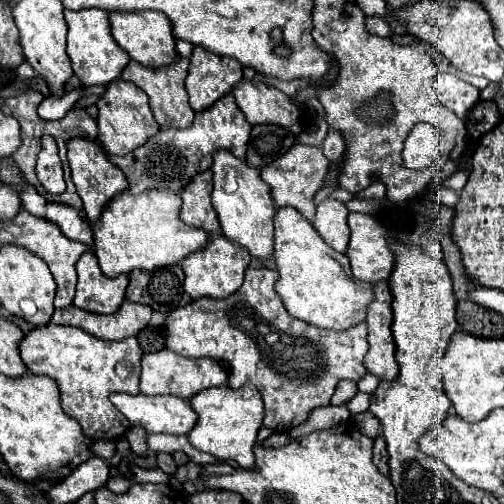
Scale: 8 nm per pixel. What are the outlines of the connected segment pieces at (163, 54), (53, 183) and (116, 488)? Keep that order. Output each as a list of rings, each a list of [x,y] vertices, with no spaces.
[[[139,10],[139,12],[111,12],[109,14],[111,34],[115,42],[139,64],[149,68],[167,66],[177,56],[175,52],[175,38],[171,34],[171,22],[165,14],[155,10]]]
[[[43,136],[43,148],[37,158],[37,174],[39,182],[45,186],[49,194],[63,194],[65,192],[65,180],[63,180],[63,168],[61,160],[57,156],[57,144],[51,136]]]
[[[115,476],[110,477],[108,484],[106,484],[105,486],[109,488],[112,492],[120,494],[126,492],[129,489],[130,485],[131,481],[126,477],[124,478],[121,476]]]

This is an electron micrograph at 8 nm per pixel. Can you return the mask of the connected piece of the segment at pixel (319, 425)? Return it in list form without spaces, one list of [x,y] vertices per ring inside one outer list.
[[[329,404],[327,408],[317,408],[303,424],[299,424],[299,428],[293,428],[289,436],[291,438],[305,436],[305,434],[311,434],[313,430],[323,430],[323,428],[347,422],[349,418],[351,418],[351,412],[347,408],[335,408]]]

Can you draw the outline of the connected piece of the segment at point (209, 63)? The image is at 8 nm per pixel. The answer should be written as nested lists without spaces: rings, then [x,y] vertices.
[[[195,46],[191,54],[189,76],[185,80],[189,104],[195,112],[209,108],[215,100],[233,90],[243,78],[243,66],[229,56],[217,56],[203,46]]]

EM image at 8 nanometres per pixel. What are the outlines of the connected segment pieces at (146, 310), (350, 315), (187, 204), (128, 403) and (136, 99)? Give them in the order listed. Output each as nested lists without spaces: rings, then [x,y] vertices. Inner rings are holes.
[[[125,300],[115,314],[103,316],[81,310],[77,306],[55,310],[51,324],[67,324],[77,326],[101,340],[123,340],[127,336],[139,334],[151,320],[153,310],[147,304],[137,304]]]
[[[277,208],[273,258],[279,272],[275,290],[291,316],[331,330],[345,330],[365,320],[367,306],[373,300],[371,284],[361,282],[359,290],[359,284],[345,272],[349,268],[347,256],[335,252],[295,208]]]
[[[211,170],[199,172],[199,176],[193,176],[189,184],[183,186],[183,192],[179,192],[183,204],[181,204],[181,220],[185,224],[191,224],[195,228],[201,228],[209,234],[219,232],[219,220],[217,212],[211,206]]]
[[[111,394],[109,398],[133,426],[141,426],[149,434],[187,434],[197,422],[189,402],[177,396]]]
[[[113,80],[109,84],[107,92],[99,98],[97,108],[99,108],[99,116],[97,116],[99,142],[105,148],[105,152],[109,152],[113,156],[125,156],[125,154],[133,152],[135,148],[143,146],[151,136],[155,136],[159,132],[159,124],[153,118],[147,94],[131,82]]]

